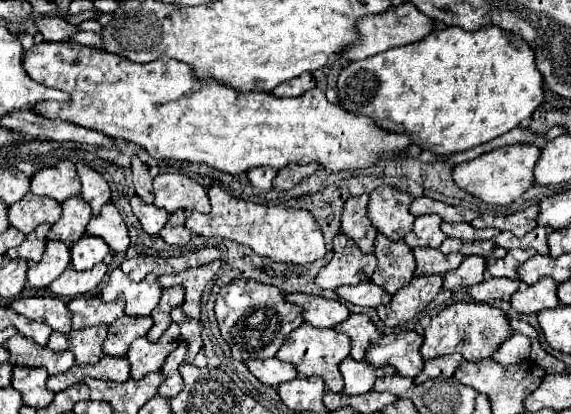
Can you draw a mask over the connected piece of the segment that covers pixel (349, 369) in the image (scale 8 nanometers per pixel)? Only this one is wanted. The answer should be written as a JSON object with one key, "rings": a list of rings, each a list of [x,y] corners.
{"rings":[[[347,356],[341,362],[339,370],[341,370],[343,378],[345,378],[343,392],[347,392],[349,396],[369,392],[373,388],[375,380],[379,378],[379,370],[375,366],[371,366],[369,362],[357,362],[351,356]]]}

